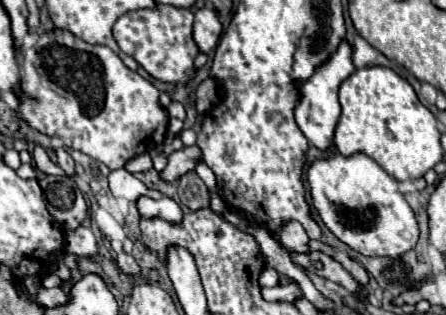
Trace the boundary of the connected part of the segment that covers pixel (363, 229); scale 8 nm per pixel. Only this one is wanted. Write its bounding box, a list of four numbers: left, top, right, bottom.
[307,153,419,257]

